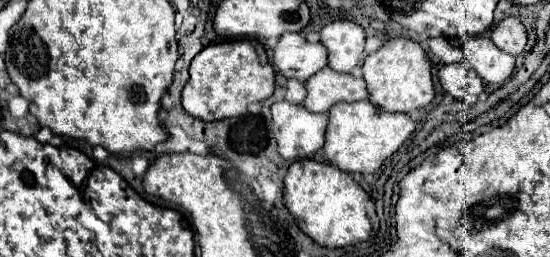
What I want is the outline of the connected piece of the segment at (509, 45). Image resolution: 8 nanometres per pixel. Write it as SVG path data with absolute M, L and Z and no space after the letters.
M510 16L510 18L504 18L504 20L492 30L490 40L492 40L500 50L518 56L518 54L524 50L524 46L526 46L526 28L524 28L524 24L522 24L518 18Z

